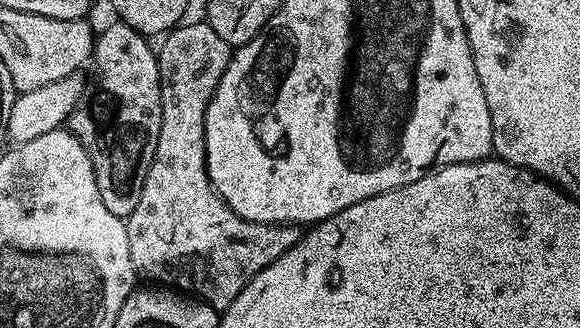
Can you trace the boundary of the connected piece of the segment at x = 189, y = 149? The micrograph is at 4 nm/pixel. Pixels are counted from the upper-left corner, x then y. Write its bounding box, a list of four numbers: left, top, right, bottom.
[126,22,302,310]

